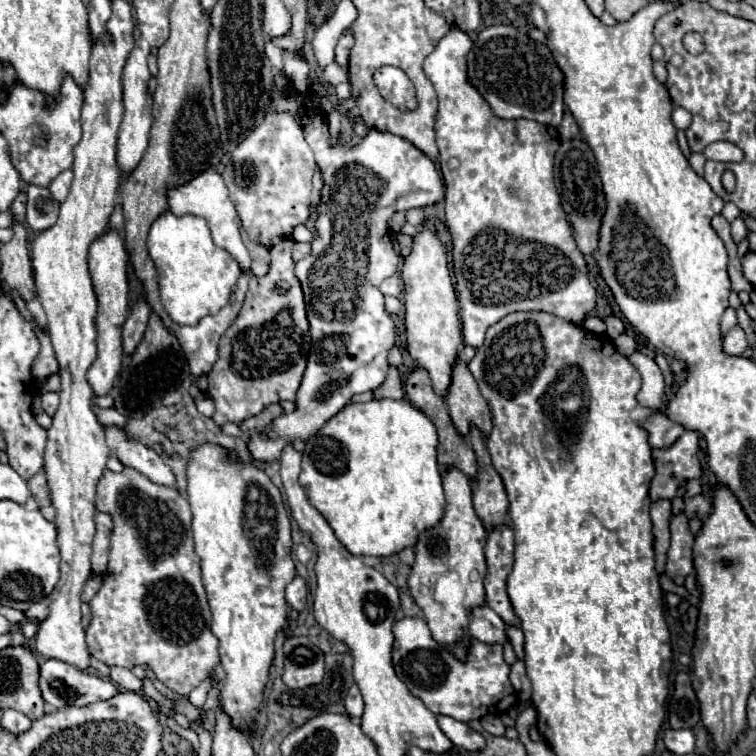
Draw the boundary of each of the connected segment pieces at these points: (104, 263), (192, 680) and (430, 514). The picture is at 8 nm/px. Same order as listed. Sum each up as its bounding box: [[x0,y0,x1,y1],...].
[[87,230,129,396],[87,468,219,696],[299,400,445,558]]

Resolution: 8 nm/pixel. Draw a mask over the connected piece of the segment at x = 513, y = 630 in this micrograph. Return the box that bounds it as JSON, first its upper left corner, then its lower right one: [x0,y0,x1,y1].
[507,624,523,658]

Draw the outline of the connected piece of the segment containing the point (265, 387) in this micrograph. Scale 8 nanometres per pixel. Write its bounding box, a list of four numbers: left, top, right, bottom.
[207,238,311,424]

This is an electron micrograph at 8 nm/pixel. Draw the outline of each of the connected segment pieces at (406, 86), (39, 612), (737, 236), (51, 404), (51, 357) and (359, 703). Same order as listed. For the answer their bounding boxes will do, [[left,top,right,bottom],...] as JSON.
[[373,66,417,110],[25,602,48,621],[731,218,747,244],[41,392,59,416],[31,334,57,380],[345,684,363,718]]

